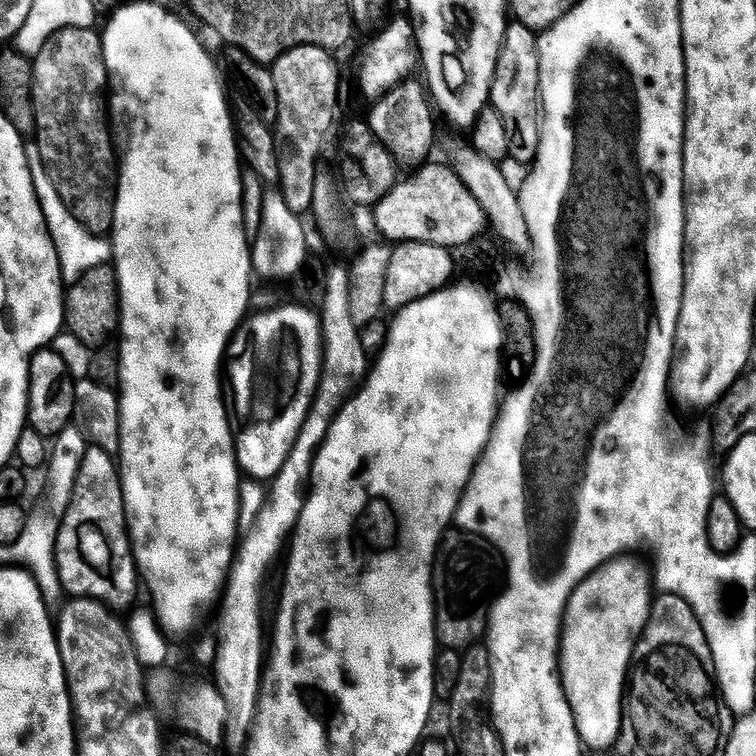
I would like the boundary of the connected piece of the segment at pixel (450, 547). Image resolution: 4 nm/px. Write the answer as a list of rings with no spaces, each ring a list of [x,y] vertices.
[[[463,530],[449,531],[441,540],[432,564],[432,599],[436,601],[436,612],[444,612],[446,620],[488,622],[505,584],[505,565],[488,541]]]

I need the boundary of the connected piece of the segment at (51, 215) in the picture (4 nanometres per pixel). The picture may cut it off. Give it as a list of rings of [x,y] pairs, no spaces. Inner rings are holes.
[[[35,142],[25,143],[24,149],[28,155],[34,190],[38,194],[38,202],[42,206],[42,214],[48,227],[48,233],[54,242],[54,250],[58,250],[60,278],[65,285],[70,286],[74,282],[78,282],[78,278],[82,278],[90,270],[111,261],[111,243],[103,236],[90,234],[90,230],[86,230],[86,226],[82,226],[82,222],[78,222],[78,218],[74,218],[74,214],[70,214],[70,210],[62,202],[58,190],[54,190],[54,186],[50,182],[50,170],[46,170],[46,162],[42,162],[42,154]]]

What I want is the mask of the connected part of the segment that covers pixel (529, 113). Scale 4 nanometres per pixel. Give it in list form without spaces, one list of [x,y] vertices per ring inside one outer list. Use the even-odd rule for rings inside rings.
[[[509,23],[500,47],[490,104],[506,126],[509,157],[525,166],[531,165],[540,145],[540,59],[537,33],[525,24]]]

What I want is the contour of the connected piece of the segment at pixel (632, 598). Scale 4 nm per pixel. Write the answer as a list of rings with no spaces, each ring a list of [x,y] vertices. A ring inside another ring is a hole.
[[[613,562],[605,564],[603,568],[597,568],[572,591],[568,606],[564,610],[564,622],[558,637],[560,682],[570,710],[574,714],[580,743],[585,749],[607,750],[620,737],[620,719],[624,716],[626,681],[632,667],[632,652],[652,614],[654,596],[653,593],[648,593],[647,582],[636,573],[632,565],[620,563],[624,562]]]

